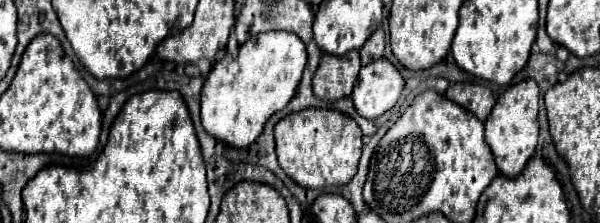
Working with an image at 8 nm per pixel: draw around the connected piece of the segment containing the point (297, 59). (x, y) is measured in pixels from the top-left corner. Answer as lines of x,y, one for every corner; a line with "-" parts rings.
268,32
244,42
236,56
226,54
216,60
204,80
200,102
204,130
232,148
248,148
262,134
268,118
292,100
304,66
304,42
292,32

